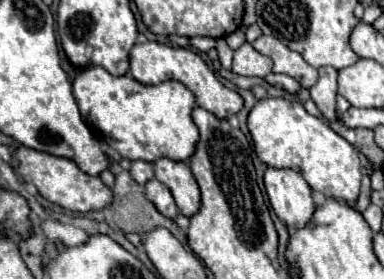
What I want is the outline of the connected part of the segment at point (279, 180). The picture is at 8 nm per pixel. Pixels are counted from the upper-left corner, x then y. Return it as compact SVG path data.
M274 169L264 171L264 187L274 213L288 225L288 229L304 227L314 211L310 185L298 171Z

